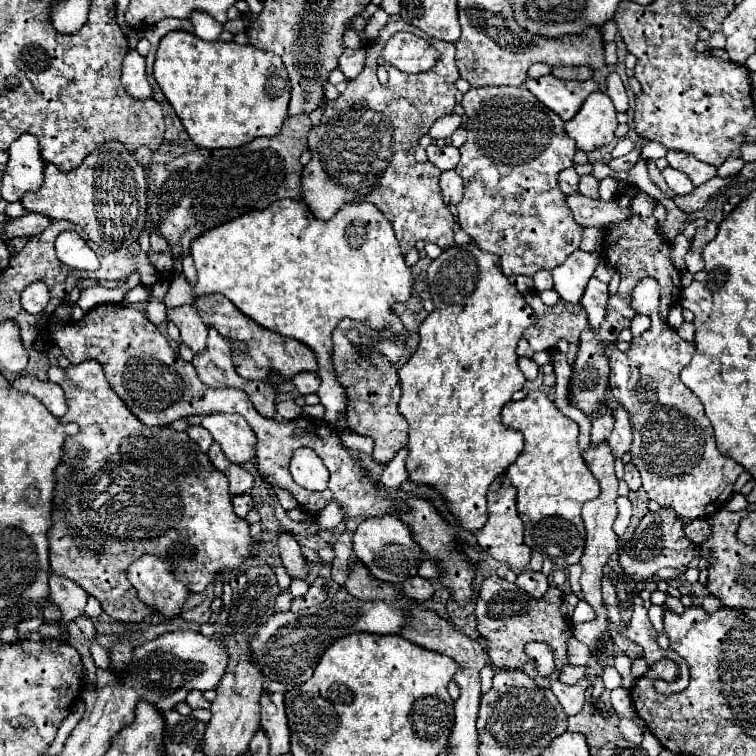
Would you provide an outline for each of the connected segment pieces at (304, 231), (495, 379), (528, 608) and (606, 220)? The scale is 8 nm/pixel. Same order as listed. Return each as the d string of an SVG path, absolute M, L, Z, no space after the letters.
M278 200L262 212L248 212L238 220L226 222L206 232L206 236L194 240L190 254L198 272L198 284L190 286L186 280L174 280L164 300L166 306L172 308L192 304L198 296L220 292L242 314L252 318L262 328L310 346L316 354L318 376L322 380L316 394L320 396L320 404L326 410L324 420L332 428L336 428L340 414L346 410L346 392L342 392L342 386L336 382L334 376L330 338L332 330L344 316L348 316L352 320L364 322L370 328L390 326L402 332L402 324L394 320L390 308L396 302L408 302L412 294L414 276L412 270L404 264L404 256L386 216L374 204L346 204L328 222L322 222L312 218L308 208L300 204L300 200Z
M468 244L468 246L456 246L456 248L448 248L444 250L436 260L430 262L428 266L428 288L430 288L430 294L432 294L432 302L434 302L434 312L422 322L422 328L420 328L420 346L418 350L410 356L410 360L400 368L398 376L400 376L400 382L402 382L402 398L400 398L400 404L398 404L398 412L406 418L406 422L410 424L410 440L408 440L408 458L406 458L406 472L408 472L408 478L414 482L414 484L426 484L426 486L432 486L438 490L438 494L446 500L448 504L448 510L458 518L458 524L464 528L464 530L470 530L470 532L476 532L480 530L484 524L486 524L486 492L488 492L488 486L508 470L510 464L514 464L514 460L520 456L522 448L524 448L524 438L520 432L514 432L510 428L506 428L502 424L502 418L500 418L500 412L504 408L504 404L508 404L512 400L512 394L516 390L522 390L524 388L524 374L520 372L516 360L516 344L522 336L522 332L534 322L534 312L528 308L528 304L524 302L524 296L516 290L516 286L512 286L508 282L508 278L500 272L500 266L498 266L498 258L494 254L488 254L484 250L480 250L476 244Z
M488 576L478 590L474 616L476 616L476 630L486 640L488 656L492 658L494 666L500 666L506 670L522 668L524 672L534 674L536 668L532 660L528 660L528 656L524 654L524 646L528 642L544 642L552 646L552 652L556 658L554 662L556 664L554 680L556 680L560 668L568 664L566 640L572 636L572 624L568 624L568 620L562 618L560 604L562 604L562 592L556 586L548 588L542 600L534 600L532 596L526 596L526 592L522 592L516 584L510 584L500 576Z
M628 186L622 196L614 196L608 202L602 200L592 200L582 194L572 194L566 196L566 202L574 214L574 220L586 228L586 226L596 226L602 228L606 224L614 224L620 220L628 220L630 216L630 202L640 190L636 186Z

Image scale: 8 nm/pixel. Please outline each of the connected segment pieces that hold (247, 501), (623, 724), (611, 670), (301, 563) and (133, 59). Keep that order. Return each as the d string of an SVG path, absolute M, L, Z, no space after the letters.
M238 494L238 496L232 496L232 504L234 504L234 512L240 516L240 518L246 518L246 514L252 510L252 496L250 494Z
M622 718L620 720L620 730L626 736L626 740L630 740L634 744L640 744L642 742L642 730L640 730L640 726L636 722L632 722L628 718Z
M605 666L602 670L602 679L605 688L614 690L621 684L621 676L613 666Z
M282 532L278 536L278 548L280 548L280 558L282 558L282 566L286 568L288 576L290 578L300 578L300 580L306 580L308 572L310 572L310 562L306 560L306 556L302 554L298 542Z
M128 50L122 64L122 86L132 98L152 98L152 88L146 80L146 60L136 50Z

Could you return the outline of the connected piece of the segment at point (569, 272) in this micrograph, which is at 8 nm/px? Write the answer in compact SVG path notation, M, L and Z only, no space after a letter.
M574 250L566 262L552 268L554 278L554 290L562 300L568 300L572 304L578 304L582 298L582 292L586 290L588 280L592 278L596 266L600 264L596 254L588 254L582 250Z

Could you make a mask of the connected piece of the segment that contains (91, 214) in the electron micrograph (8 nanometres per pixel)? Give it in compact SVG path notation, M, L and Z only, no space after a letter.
M118 142L94 150L74 172L58 172L52 164L44 168L44 182L38 192L22 198L28 212L38 212L50 220L68 220L88 234L104 250L120 250L138 242L146 224L146 176L136 158Z

